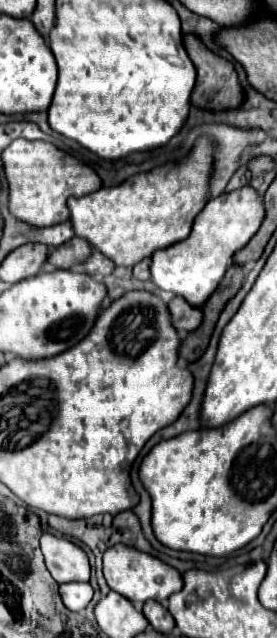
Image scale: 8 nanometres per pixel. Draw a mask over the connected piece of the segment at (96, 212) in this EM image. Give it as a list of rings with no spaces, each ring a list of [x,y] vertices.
[[[198,139],[196,147],[190,151],[186,159],[178,165],[164,165],[150,173],[132,175],[122,185],[116,187],[102,187],[84,197],[70,197],[70,221],[74,225],[74,233],[78,239],[86,239],[92,249],[106,255],[118,267],[134,267],[138,261],[150,257],[158,249],[166,249],[190,235],[194,217],[204,209],[208,199],[208,177],[212,171],[212,153],[214,145],[210,139]]]

